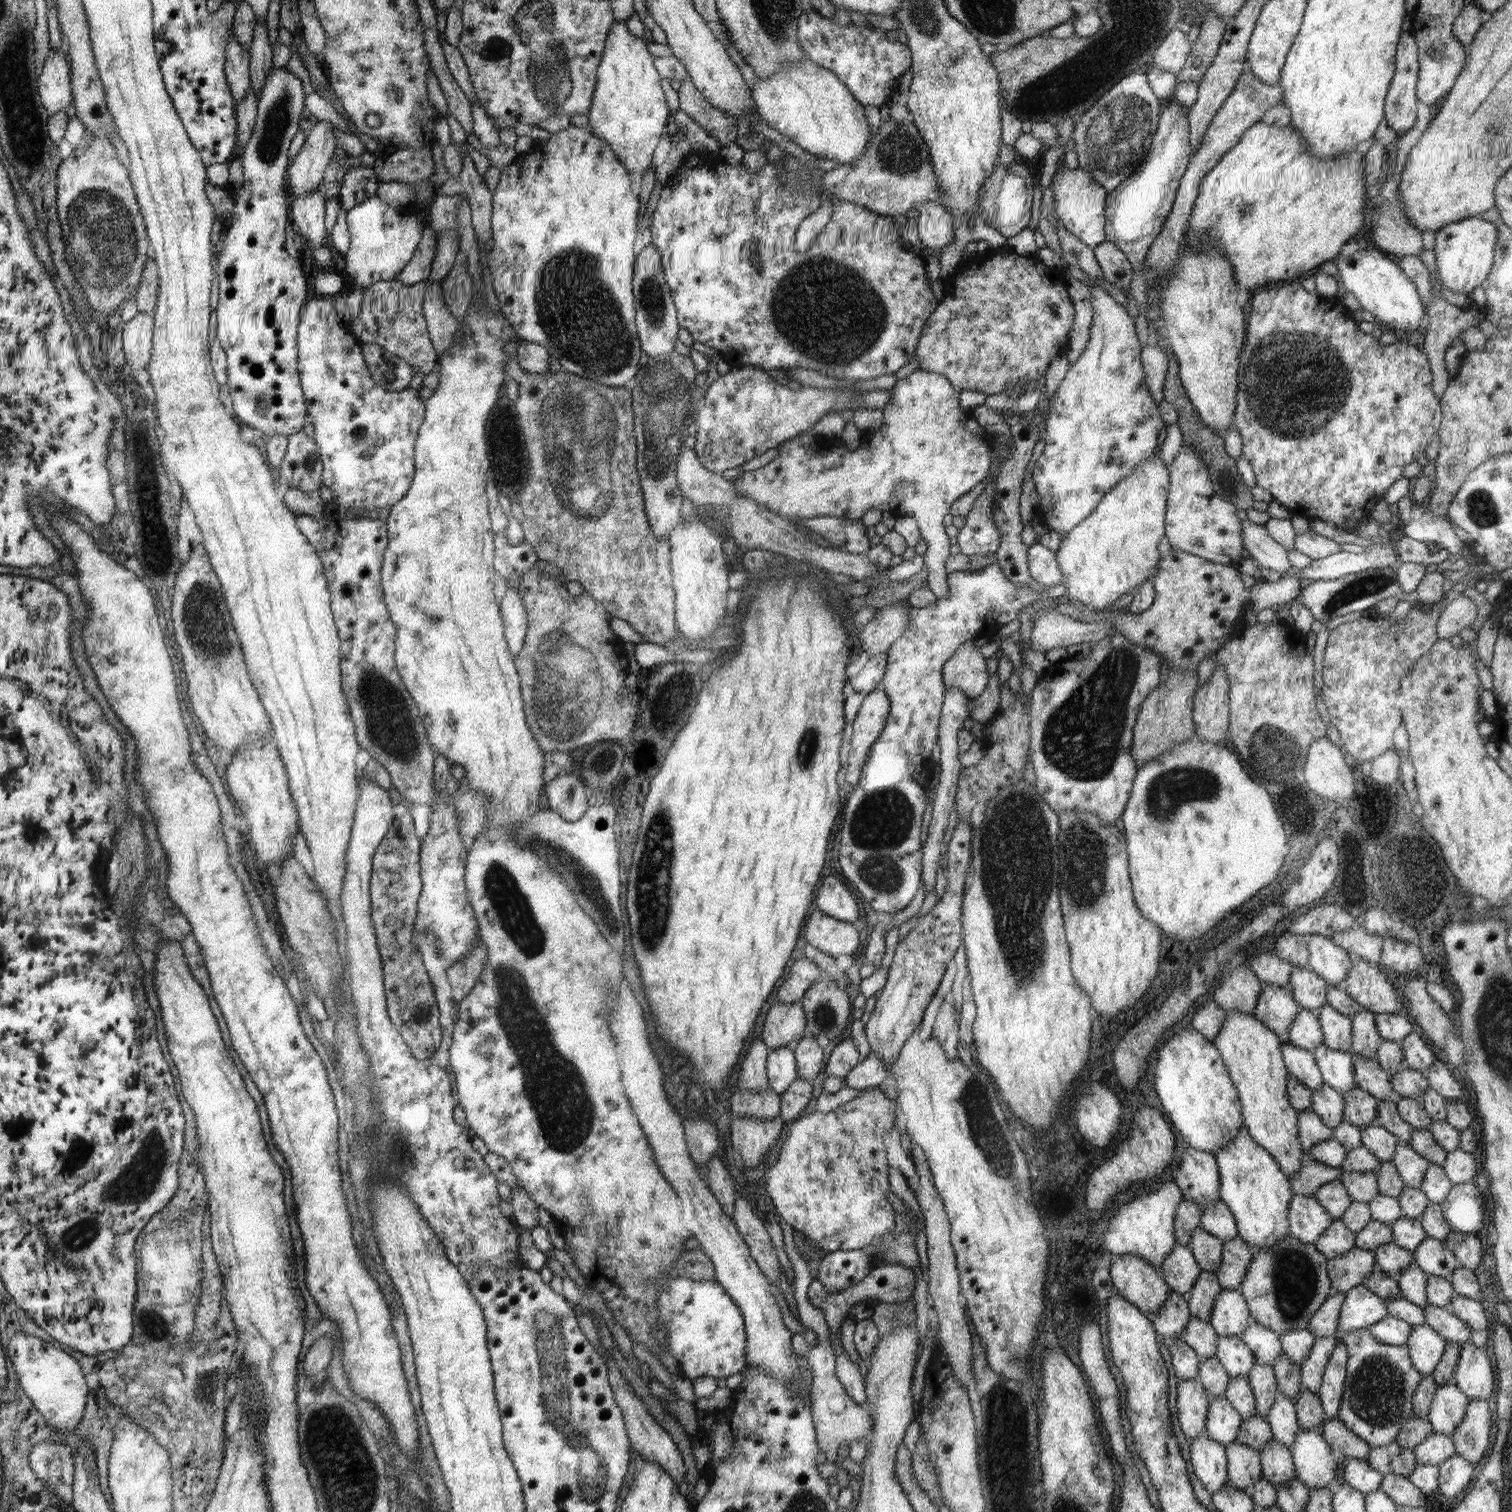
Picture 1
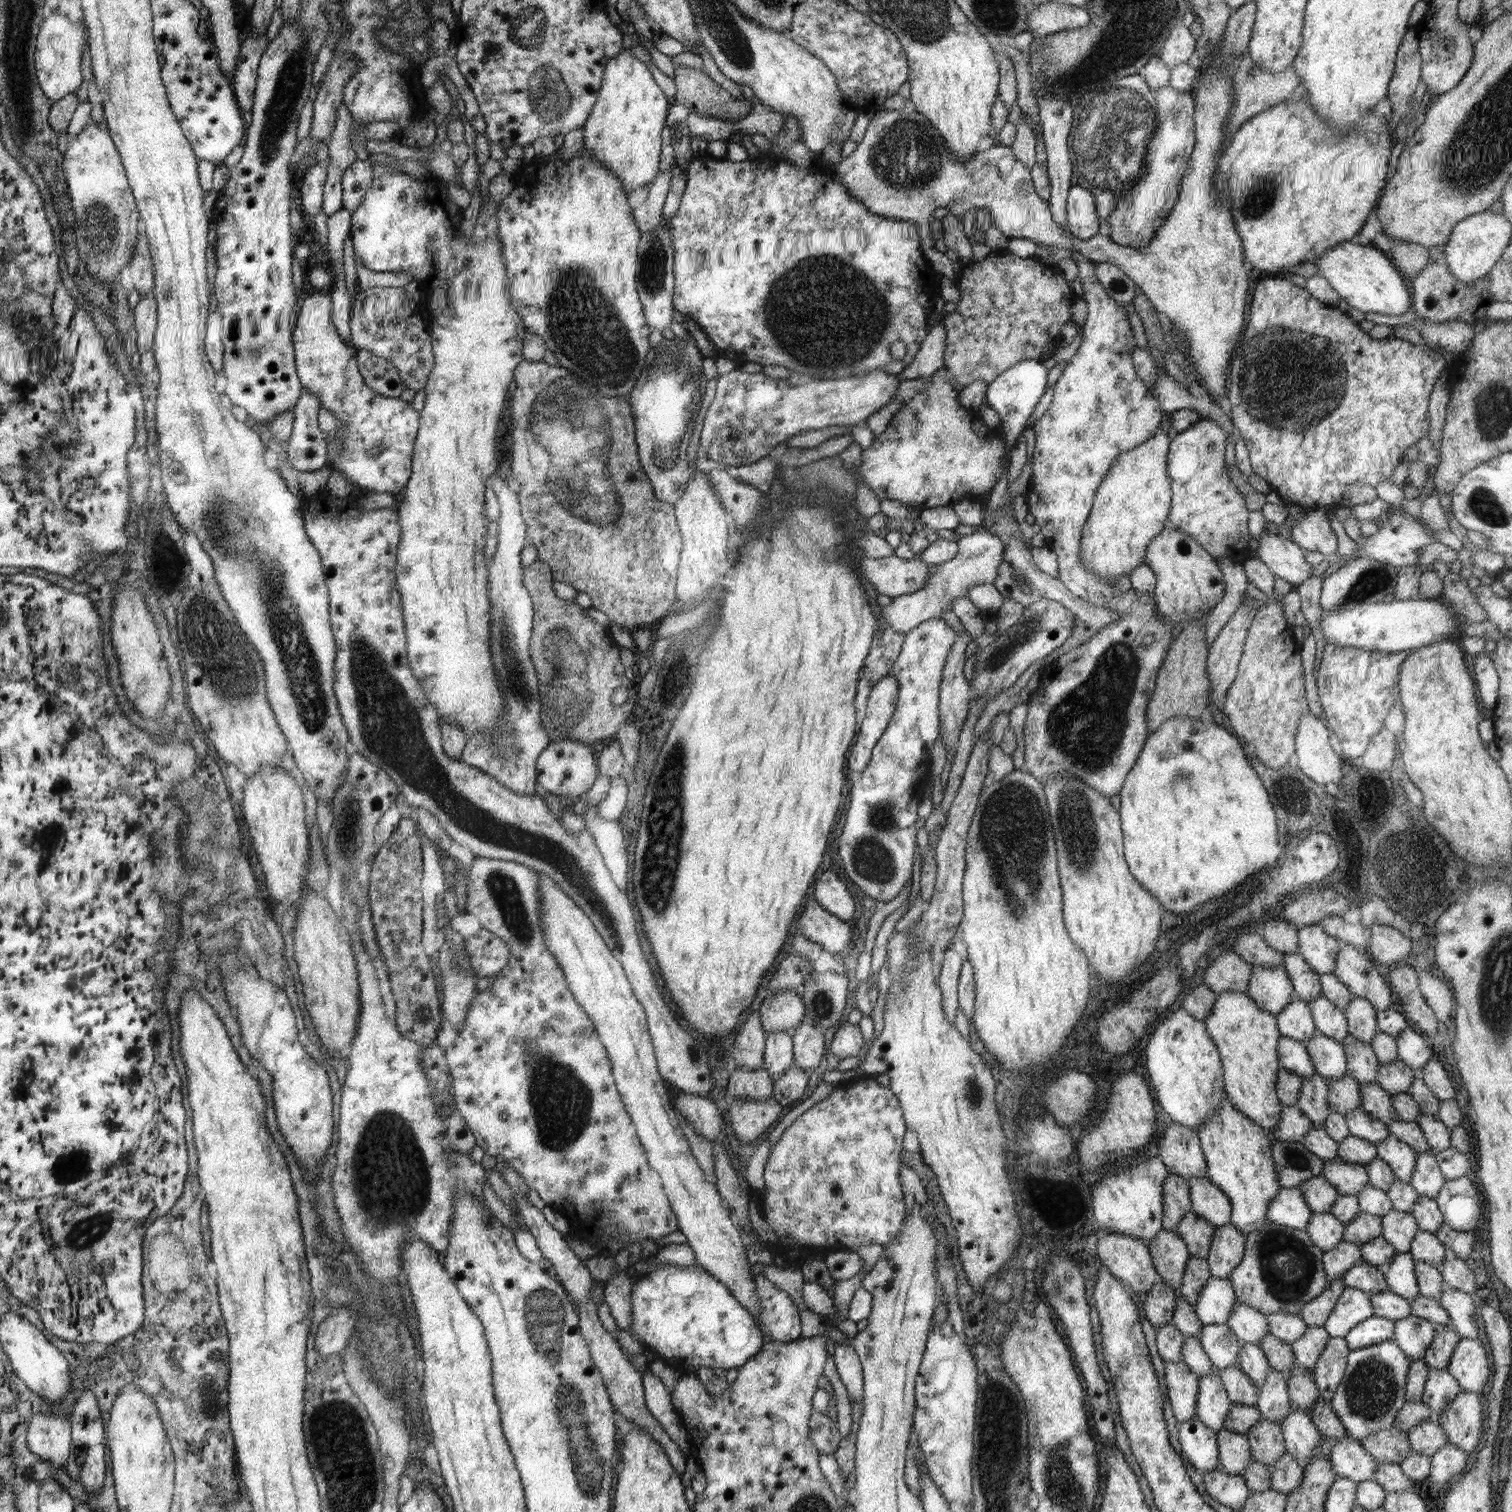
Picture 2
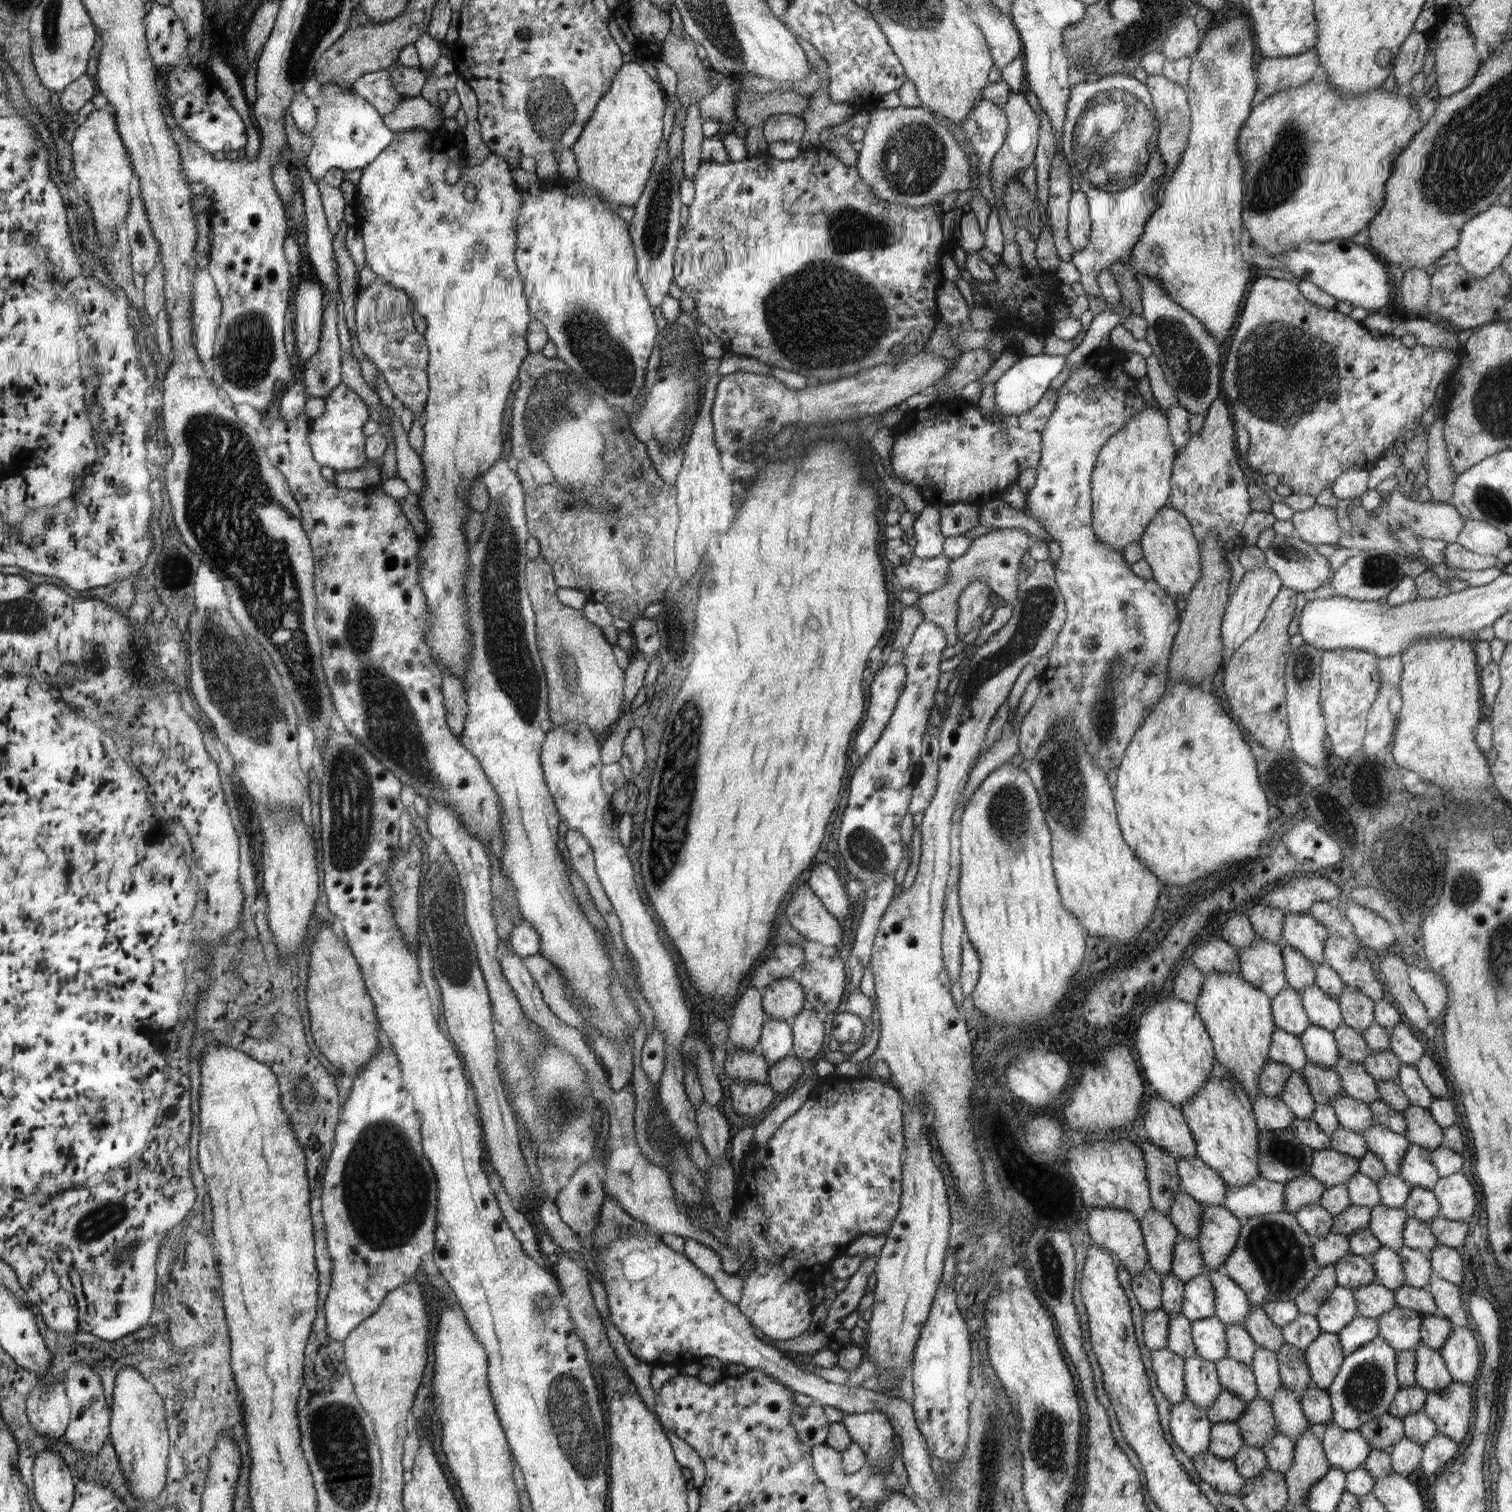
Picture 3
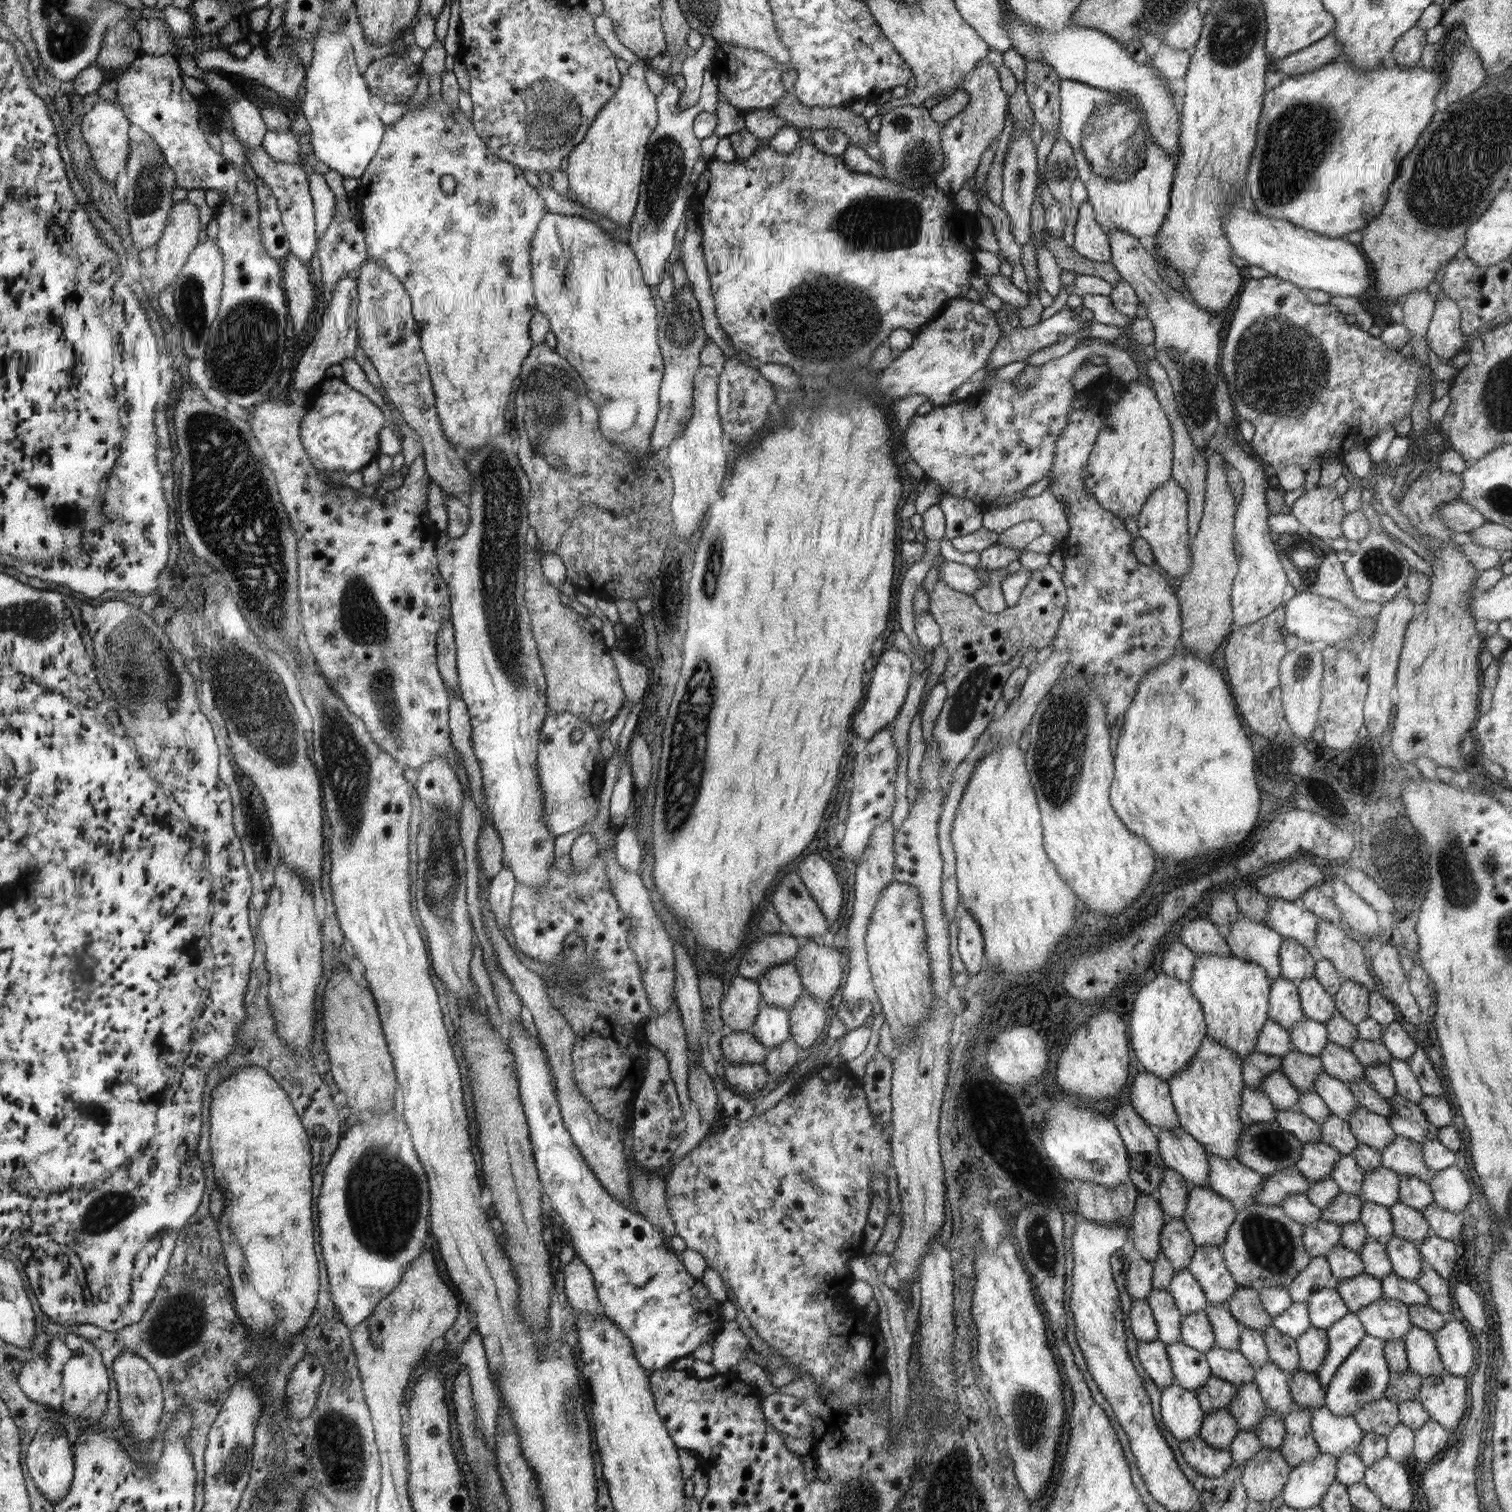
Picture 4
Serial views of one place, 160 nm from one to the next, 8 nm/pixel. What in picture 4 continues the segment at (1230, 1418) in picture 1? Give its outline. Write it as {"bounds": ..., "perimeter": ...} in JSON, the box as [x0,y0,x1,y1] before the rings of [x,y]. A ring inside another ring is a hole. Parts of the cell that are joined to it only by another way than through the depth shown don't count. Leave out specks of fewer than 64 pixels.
{"bounds":[1166,1340,1212,1394],"perimeter":[[[1181,1340],[1166,1344],[1166,1348],[1174,1381],[1181,1388],[1196,1394],[1212,1376],[1205,1353],[1189,1347]]]}

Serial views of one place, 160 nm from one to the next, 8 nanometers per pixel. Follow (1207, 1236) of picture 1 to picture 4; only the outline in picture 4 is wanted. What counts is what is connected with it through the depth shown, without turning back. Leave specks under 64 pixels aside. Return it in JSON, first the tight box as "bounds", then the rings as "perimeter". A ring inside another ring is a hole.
{"bounds":[1156,1168,1189,1220],"perimeter":[[[1167,1168],[1162,1183],[1156,1191],[1156,1199],[1162,1207],[1165,1220],[1182,1219],[1187,1207],[1189,1183],[1175,1170]]]}

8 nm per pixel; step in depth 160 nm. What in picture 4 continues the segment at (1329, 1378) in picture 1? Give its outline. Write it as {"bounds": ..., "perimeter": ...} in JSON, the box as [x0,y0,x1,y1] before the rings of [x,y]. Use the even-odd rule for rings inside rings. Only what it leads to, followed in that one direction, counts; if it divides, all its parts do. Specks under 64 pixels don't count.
{"bounds":[1295,1326,1329,1373],"perimeter":[[[1311,1326],[1300,1338],[1295,1339],[1300,1371],[1318,1373],[1329,1351],[1327,1330]]]}

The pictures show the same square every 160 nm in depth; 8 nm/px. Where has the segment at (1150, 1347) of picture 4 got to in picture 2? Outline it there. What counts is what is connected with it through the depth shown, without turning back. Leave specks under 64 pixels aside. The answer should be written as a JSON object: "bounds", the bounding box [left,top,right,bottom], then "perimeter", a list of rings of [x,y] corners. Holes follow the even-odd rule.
{"bounds":[1164,1361,1198,1424],"perimeter":[[[1184,1361],[1164,1362],[1164,1381],[1167,1388],[1165,1398],[1179,1424],[1197,1416],[1198,1378]]]}

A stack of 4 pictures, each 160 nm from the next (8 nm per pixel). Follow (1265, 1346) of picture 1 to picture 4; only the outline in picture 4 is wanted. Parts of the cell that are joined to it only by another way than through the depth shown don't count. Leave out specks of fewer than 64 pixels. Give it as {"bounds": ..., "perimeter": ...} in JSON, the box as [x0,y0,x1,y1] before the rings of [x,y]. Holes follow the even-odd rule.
{"bounds":[1187,1246,1238,1304],"perimeter":[[[1197,1246],[1191,1257],[1191,1261],[1187,1269],[1195,1276],[1209,1304],[1225,1304],[1235,1294],[1238,1288],[1238,1283],[1230,1274],[1230,1271],[1225,1265],[1221,1247],[1218,1246]]]}

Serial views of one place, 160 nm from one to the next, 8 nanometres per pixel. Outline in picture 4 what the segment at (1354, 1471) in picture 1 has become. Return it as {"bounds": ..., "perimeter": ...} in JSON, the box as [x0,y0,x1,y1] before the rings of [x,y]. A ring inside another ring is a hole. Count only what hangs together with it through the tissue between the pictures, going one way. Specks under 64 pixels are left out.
{"bounds":[1310,1407,1364,1456],"perimeter":[[[1328,1407],[1311,1410],[1310,1426],[1319,1452],[1342,1456],[1347,1450],[1355,1452],[1364,1432],[1353,1416],[1334,1416]]]}

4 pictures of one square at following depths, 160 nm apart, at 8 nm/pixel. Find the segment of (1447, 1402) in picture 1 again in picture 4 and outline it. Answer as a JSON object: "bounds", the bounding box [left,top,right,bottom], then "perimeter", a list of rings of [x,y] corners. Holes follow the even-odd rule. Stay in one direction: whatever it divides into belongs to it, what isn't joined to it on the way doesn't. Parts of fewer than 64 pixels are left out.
{"bounds":[1403,1326,1445,1378],"perimeter":[[[1413,1326],[1403,1338],[1409,1370],[1422,1378],[1438,1377],[1445,1369],[1435,1345],[1435,1338],[1426,1331]]]}

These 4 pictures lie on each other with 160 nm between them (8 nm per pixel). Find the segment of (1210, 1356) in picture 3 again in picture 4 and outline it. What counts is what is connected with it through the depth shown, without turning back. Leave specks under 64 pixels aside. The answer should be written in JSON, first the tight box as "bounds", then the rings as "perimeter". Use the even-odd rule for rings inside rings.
{"bounds":[1181,1310,1215,1353],"perimeter":[[[1205,1310],[1183,1316],[1181,1341],[1201,1353],[1206,1353],[1215,1347],[1213,1328]]]}

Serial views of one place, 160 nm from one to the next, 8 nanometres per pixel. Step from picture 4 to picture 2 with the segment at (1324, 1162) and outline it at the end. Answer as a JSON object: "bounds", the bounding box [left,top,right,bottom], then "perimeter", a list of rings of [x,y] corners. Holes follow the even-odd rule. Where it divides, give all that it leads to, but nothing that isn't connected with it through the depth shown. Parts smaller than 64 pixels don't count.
{"bounds":[1322,1157,1368,1195],"perimeter":[[[1339,1157],[1326,1160],[1322,1176],[1341,1194],[1357,1195],[1368,1185],[1368,1173],[1365,1165],[1344,1162]]]}

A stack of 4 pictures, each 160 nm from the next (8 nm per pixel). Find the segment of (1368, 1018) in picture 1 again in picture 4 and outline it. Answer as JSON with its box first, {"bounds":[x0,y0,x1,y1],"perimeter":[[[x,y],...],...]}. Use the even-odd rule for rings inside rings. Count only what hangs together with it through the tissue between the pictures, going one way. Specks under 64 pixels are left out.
{"bounds":[1334,980,1370,1024],"perimeter":[[[1345,980],[1334,995],[1337,1011],[1352,1024],[1360,1024],[1368,1016],[1370,990],[1354,982]]]}

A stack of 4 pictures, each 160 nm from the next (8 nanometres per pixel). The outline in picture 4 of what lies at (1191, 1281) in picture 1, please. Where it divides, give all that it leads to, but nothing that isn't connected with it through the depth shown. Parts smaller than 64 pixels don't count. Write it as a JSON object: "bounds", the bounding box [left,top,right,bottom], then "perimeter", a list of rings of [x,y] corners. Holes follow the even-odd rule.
{"bounds":[1131,1192,1165,1263],"perimeter":[[[1139,1192],[1132,1216],[1131,1237],[1142,1258],[1151,1263],[1161,1253],[1161,1232],[1165,1221],[1156,1197]]]}

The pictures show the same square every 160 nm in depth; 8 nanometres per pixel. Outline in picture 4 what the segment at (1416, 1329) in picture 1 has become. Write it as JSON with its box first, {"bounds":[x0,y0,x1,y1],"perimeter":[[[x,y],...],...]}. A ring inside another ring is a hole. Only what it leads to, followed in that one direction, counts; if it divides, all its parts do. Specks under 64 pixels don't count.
{"bounds":[1356,1295,1413,1340],"perimeter":[[[1386,1295],[1376,1302],[1361,1308],[1356,1314],[1360,1317],[1366,1334],[1382,1340],[1403,1339],[1413,1327],[1408,1305],[1388,1298]]]}

